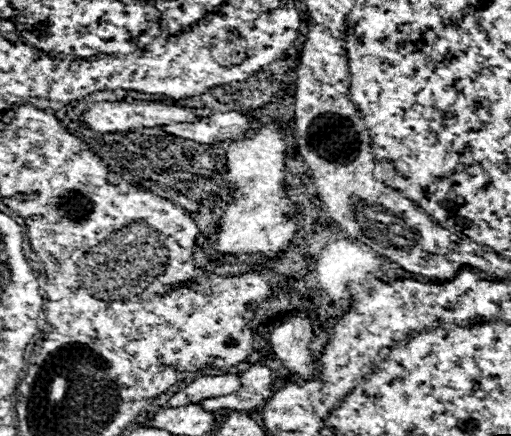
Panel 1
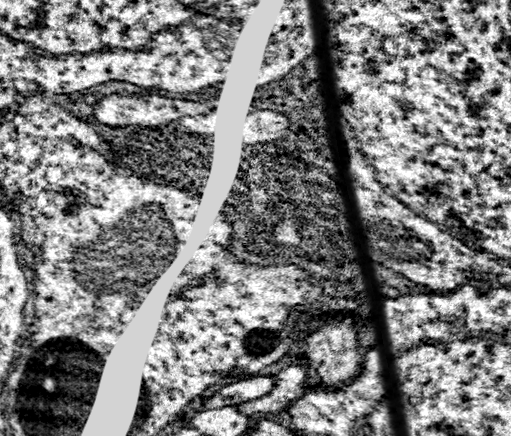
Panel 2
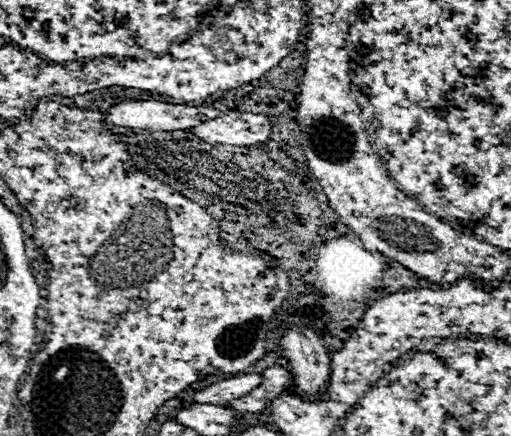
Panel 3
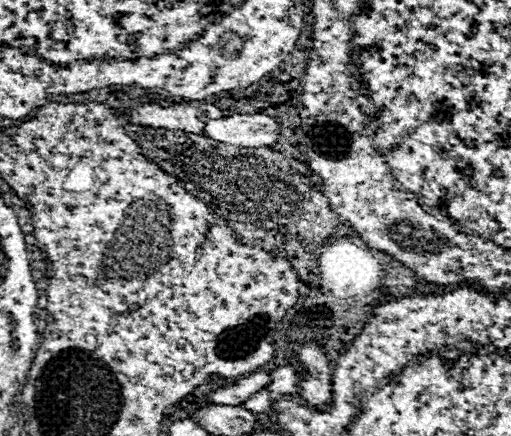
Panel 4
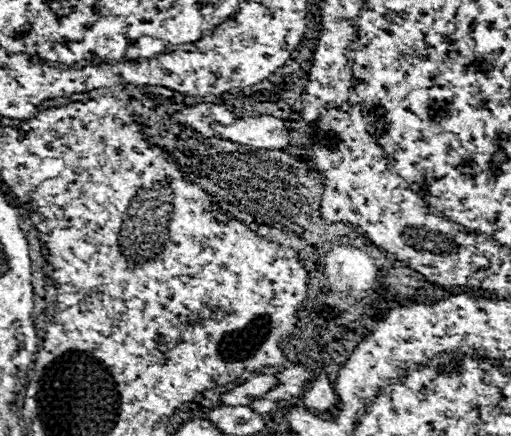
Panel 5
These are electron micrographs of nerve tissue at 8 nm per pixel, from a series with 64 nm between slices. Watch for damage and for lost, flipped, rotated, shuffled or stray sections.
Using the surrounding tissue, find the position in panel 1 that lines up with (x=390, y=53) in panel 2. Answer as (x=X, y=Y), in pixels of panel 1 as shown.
(x=407, y=48)

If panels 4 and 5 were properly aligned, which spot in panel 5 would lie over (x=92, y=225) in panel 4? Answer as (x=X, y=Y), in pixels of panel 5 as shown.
(x=92, y=225)

